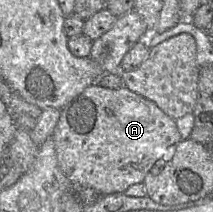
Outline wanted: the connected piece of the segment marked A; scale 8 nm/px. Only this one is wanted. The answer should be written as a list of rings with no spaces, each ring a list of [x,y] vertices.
[[[92,85],[61,109],[53,140],[59,167],[73,185],[90,187],[102,195],[109,195],[142,183],[155,163],[164,161],[182,138],[175,120],[153,101],[124,85],[118,89]]]

